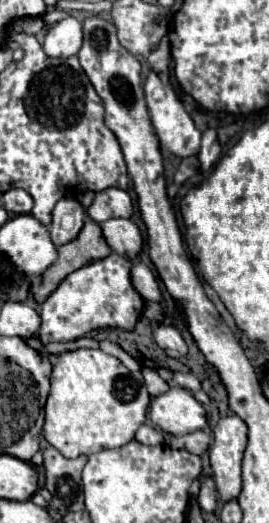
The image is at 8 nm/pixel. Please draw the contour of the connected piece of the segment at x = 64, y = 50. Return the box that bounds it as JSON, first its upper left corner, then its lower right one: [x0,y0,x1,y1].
[43,16,83,58]

